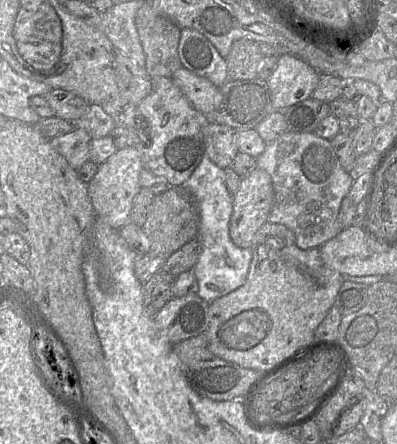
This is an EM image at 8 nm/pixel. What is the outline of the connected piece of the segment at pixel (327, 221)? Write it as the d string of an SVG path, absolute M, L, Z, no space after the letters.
M285 132L276 140L266 143L264 152L256 158L256 162L257 168L263 169L270 175L274 188L274 204L267 221L283 224L290 229L299 248L319 248L342 230L338 213L342 200L349 193L354 180L341 166L330 140L320 138L313 133Z

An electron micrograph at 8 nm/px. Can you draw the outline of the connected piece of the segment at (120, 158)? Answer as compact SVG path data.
M135 146L117 150L98 165L97 172L87 183L89 197L97 217L115 229L121 228L130 221L132 202L141 188L139 174L142 169L144 166L141 153Z

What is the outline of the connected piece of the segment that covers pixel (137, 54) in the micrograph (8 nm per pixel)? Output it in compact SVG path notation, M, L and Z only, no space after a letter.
M144 1L114 4L102 14L98 28L111 43L138 66L145 67L146 58L135 25L135 16Z

